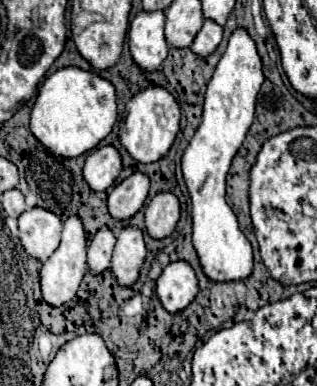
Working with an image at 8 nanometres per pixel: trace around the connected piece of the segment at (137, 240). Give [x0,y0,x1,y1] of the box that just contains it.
[111,228,145,288]

